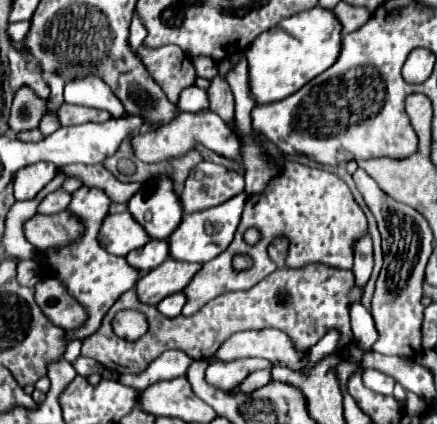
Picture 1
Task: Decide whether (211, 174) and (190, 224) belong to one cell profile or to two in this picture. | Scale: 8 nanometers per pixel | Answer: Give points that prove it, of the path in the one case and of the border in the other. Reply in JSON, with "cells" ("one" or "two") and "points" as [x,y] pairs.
{"cells":"two","points":[[184,214],[195,214],[196,212],[216,207],[232,199],[235,195],[242,193],[244,190]]}

